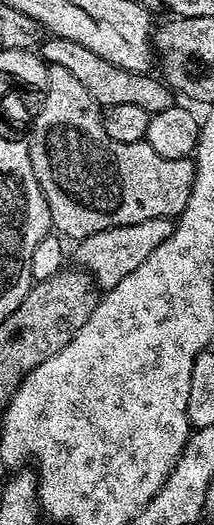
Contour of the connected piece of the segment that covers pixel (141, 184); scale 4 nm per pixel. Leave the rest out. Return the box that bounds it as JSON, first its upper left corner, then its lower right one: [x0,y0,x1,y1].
[26,65,195,243]

